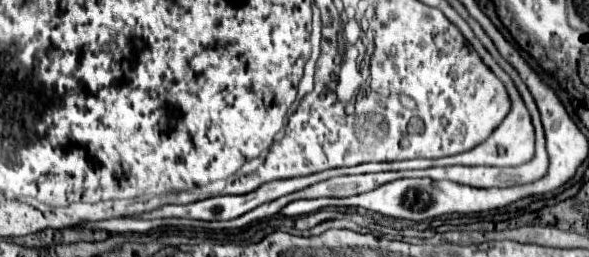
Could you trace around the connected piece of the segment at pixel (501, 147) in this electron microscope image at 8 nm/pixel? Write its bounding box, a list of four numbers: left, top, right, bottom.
[444,67,534,167]

